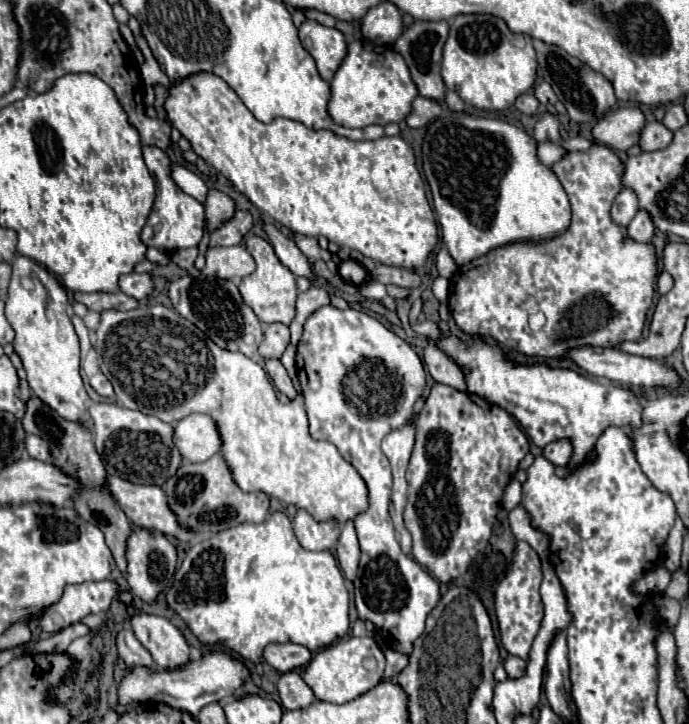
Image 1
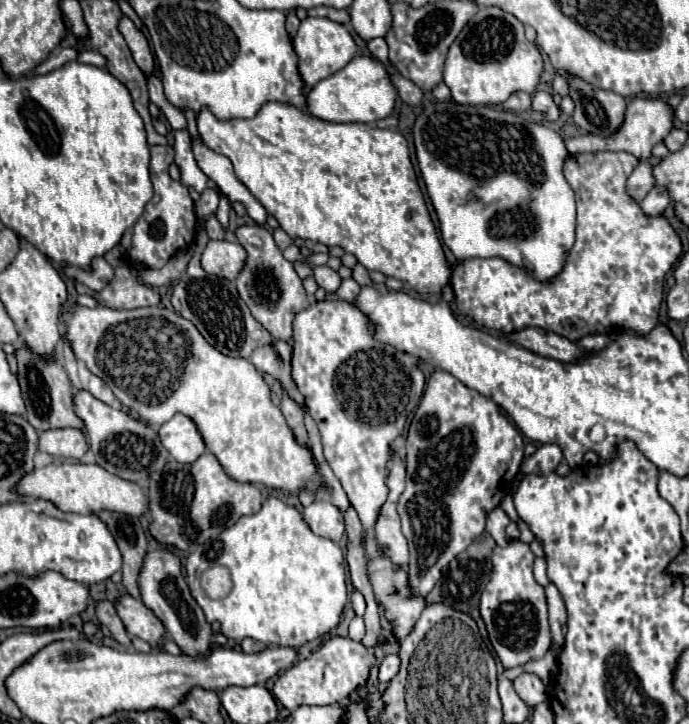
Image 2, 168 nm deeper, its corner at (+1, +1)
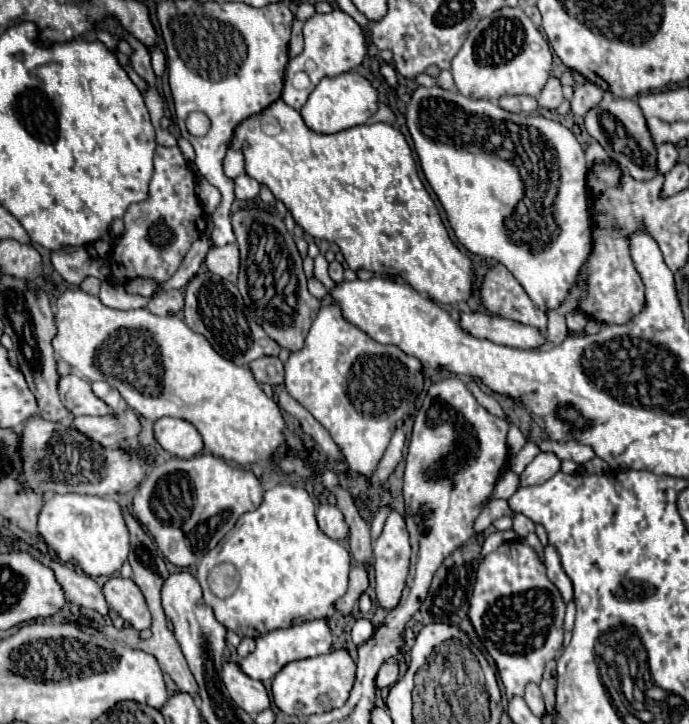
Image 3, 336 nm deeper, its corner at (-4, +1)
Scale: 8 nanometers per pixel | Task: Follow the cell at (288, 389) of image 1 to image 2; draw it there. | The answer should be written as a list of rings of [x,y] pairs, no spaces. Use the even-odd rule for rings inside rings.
[[[283,389],[283,397],[281,397],[281,411],[289,423],[289,427],[293,429],[295,437],[299,443],[309,443],[307,439],[307,431],[305,431],[305,425],[303,425],[303,413],[301,413],[301,407],[289,397],[289,393]]]

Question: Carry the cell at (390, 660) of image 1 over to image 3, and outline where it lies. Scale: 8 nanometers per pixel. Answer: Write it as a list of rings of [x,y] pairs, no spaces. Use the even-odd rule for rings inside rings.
[[[384,663],[376,675],[376,687],[384,689],[394,685],[398,679],[398,665],[396,663]]]

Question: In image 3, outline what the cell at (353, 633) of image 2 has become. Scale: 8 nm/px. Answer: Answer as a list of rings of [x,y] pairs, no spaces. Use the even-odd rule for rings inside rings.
[[[358,619],[354,623],[354,627],[352,627],[352,641],[356,645],[362,645],[362,643],[366,643],[372,637],[372,633],[374,633],[372,623],[368,619]]]

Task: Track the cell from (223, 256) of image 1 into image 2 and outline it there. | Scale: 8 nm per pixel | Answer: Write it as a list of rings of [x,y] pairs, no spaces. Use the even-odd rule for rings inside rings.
[[[209,241],[201,255],[201,267],[211,275],[235,279],[245,267],[245,257],[245,249],[235,241]]]

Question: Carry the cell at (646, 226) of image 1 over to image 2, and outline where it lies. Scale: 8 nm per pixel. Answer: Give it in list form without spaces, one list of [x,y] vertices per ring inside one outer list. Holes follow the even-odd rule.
[[[653,187],[649,191],[649,195],[641,201],[641,209],[647,217],[659,217],[665,213],[665,209],[671,205],[671,199],[667,195],[665,189],[661,187]]]

